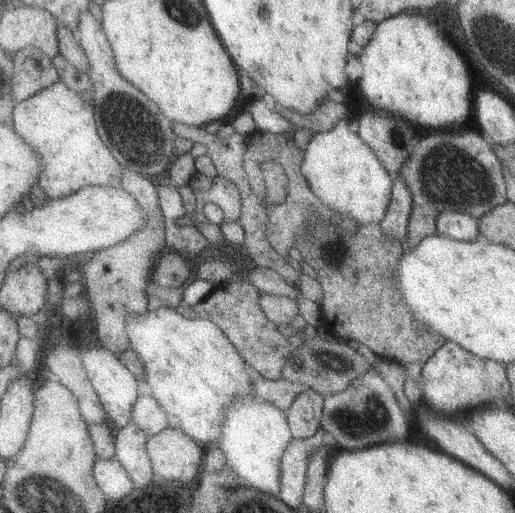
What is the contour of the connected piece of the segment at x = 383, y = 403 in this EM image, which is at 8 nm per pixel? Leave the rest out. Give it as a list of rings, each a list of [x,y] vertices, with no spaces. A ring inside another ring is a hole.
[[[371,369],[361,379],[357,379],[347,391],[325,399],[323,407],[325,407],[325,415],[321,427],[335,437],[337,445],[343,451],[363,451],[385,443],[407,443],[409,439],[407,417],[411,419],[411,415],[403,413],[395,397],[395,389],[391,389],[383,373],[375,369]]]

